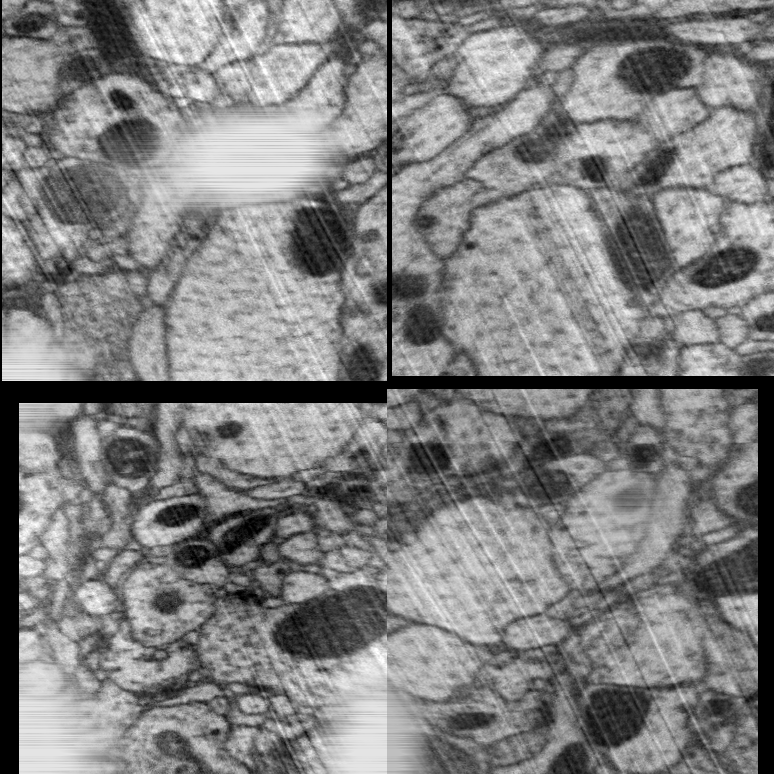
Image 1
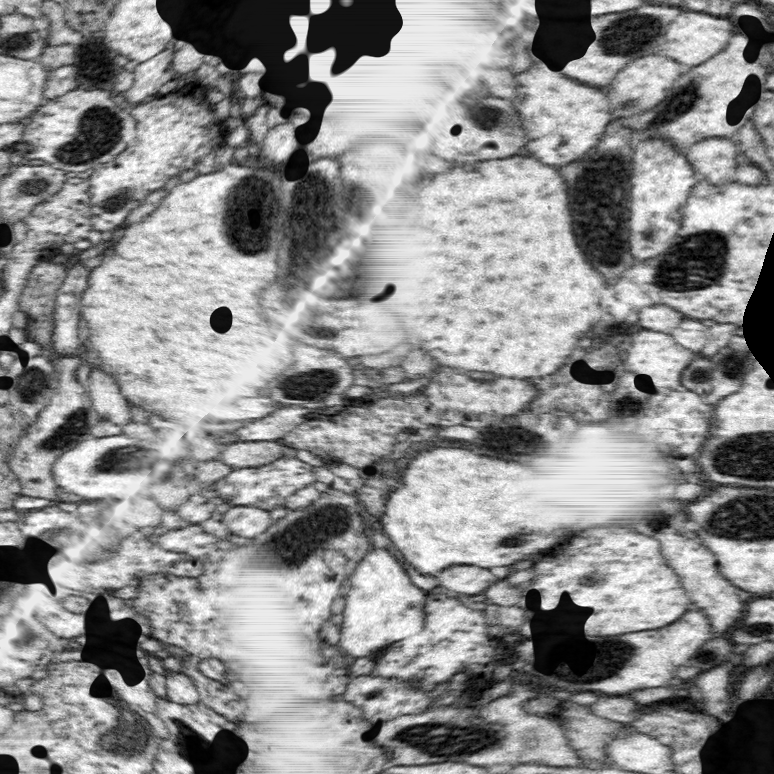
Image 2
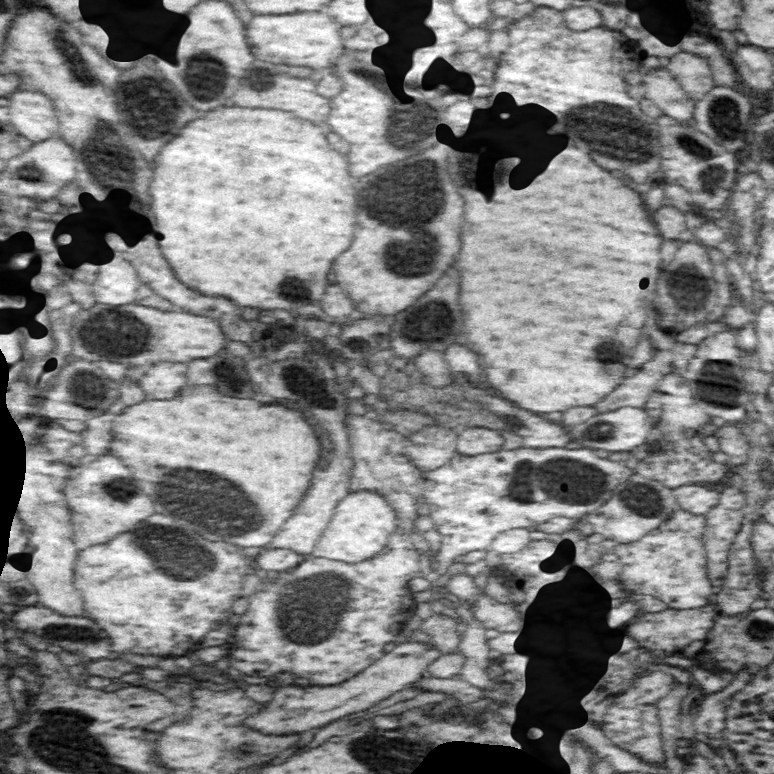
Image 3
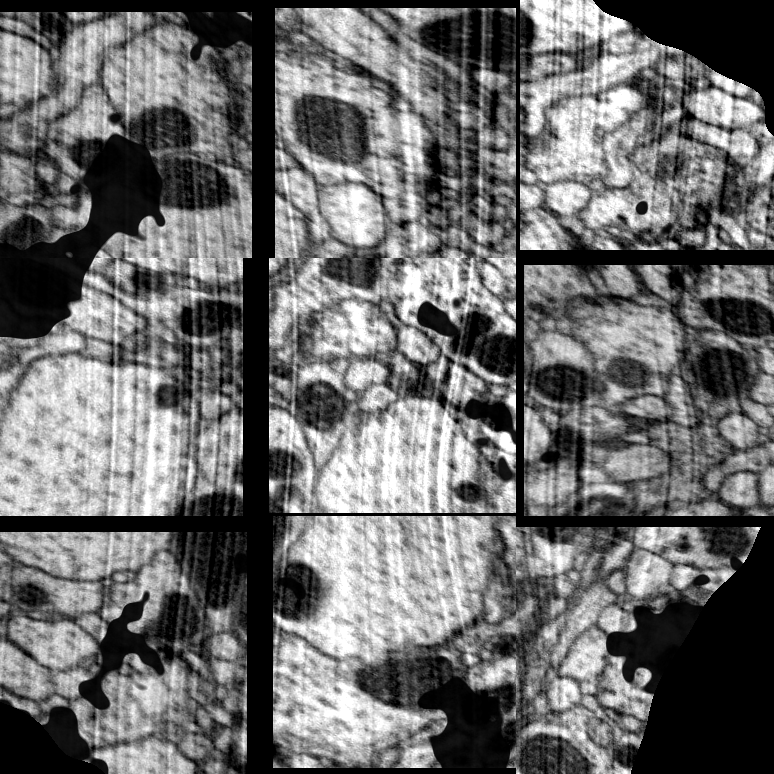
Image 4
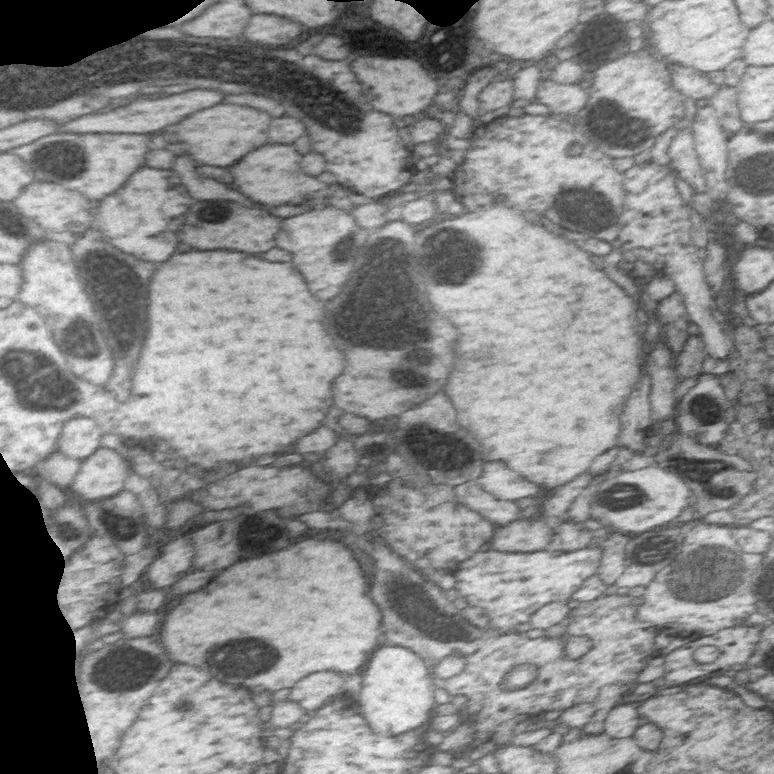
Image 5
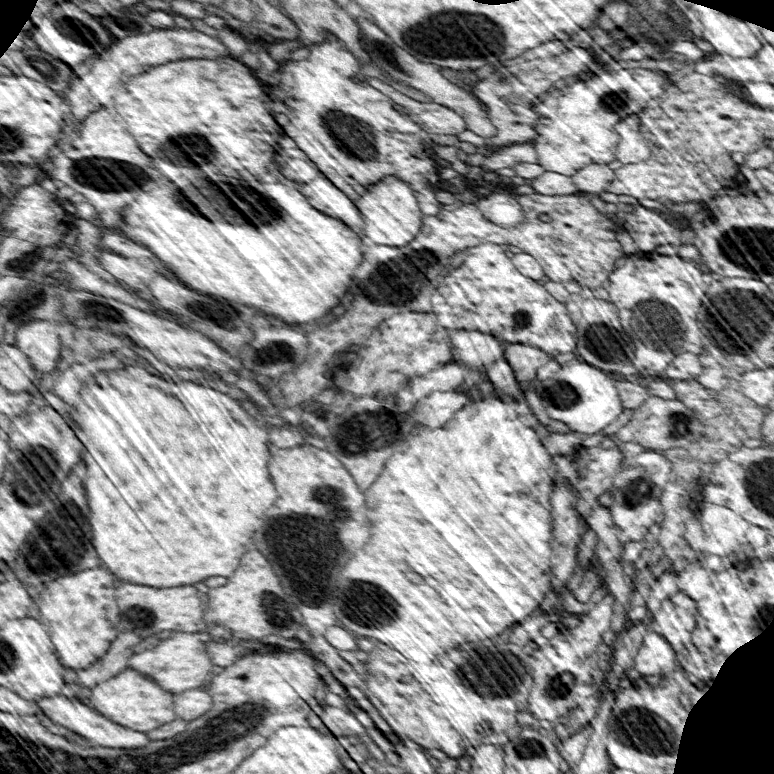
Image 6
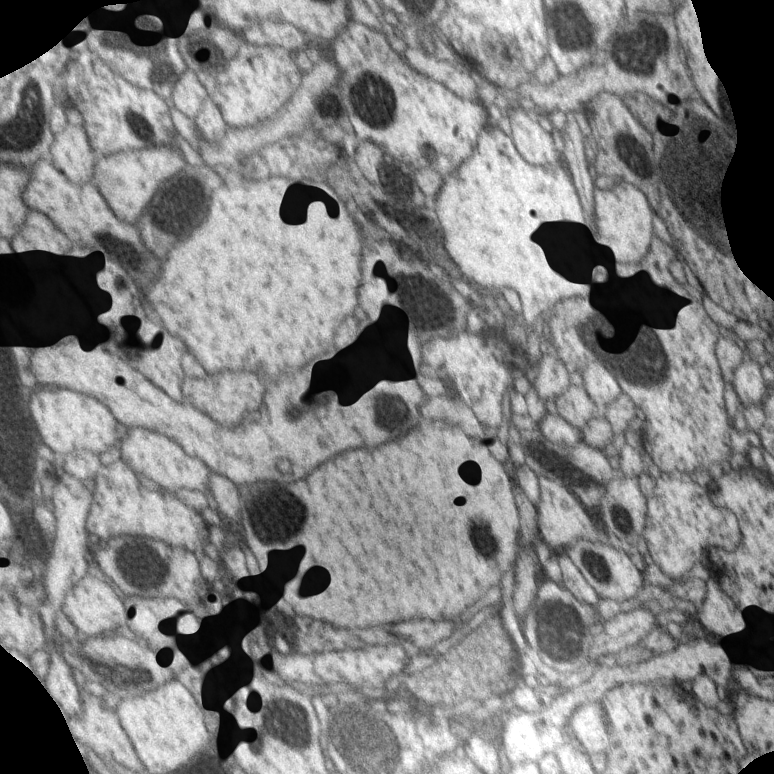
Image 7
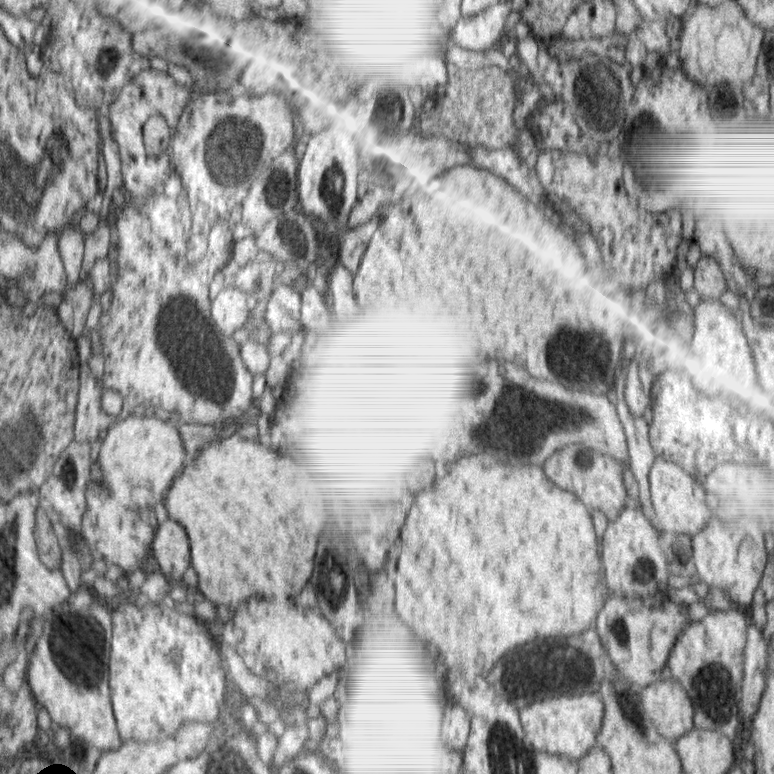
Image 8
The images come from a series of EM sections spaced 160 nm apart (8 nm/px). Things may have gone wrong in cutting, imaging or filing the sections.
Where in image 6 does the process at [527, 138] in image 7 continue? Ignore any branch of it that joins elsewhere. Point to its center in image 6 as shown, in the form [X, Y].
[319, 193]

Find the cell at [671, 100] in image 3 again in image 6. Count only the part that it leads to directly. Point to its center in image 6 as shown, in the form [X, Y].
[486, 763]

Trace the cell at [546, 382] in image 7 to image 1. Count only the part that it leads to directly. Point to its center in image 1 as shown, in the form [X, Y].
[346, 560]

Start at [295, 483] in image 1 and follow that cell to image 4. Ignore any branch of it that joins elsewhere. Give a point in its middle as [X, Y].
[372, 398]

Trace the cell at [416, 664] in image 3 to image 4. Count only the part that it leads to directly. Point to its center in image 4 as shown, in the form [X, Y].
[325, 15]

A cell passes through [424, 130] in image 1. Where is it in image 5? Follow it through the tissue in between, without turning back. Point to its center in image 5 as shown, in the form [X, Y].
[270, 176]

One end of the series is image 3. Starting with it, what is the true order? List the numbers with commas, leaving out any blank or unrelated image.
3, 4, 6, 5, 2, 8, 1, 7

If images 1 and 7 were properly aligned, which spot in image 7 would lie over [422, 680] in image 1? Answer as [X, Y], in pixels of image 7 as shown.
[623, 217]

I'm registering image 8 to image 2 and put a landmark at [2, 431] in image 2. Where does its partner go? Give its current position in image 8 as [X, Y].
[356, 84]

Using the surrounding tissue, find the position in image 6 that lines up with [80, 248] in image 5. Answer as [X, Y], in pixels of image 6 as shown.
[34, 558]

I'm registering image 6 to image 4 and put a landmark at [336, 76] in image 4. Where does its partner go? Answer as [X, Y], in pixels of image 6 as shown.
[346, 89]

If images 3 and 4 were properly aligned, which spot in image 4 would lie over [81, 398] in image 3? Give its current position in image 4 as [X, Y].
[22, 222]

